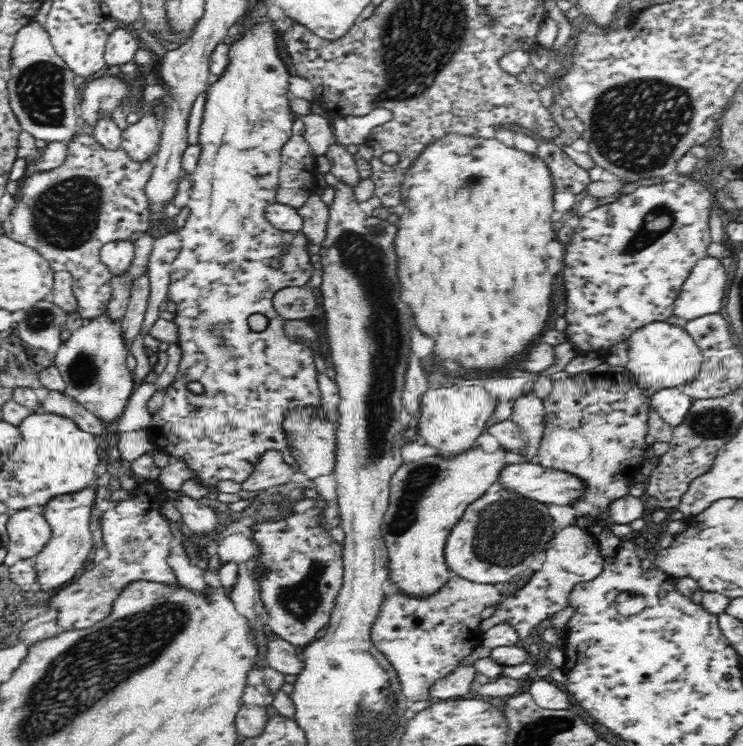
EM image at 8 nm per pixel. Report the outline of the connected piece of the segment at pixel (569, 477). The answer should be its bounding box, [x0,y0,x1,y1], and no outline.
[499,459,588,506]

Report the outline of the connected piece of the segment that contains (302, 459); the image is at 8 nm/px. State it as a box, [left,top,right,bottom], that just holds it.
[282,407,337,480]

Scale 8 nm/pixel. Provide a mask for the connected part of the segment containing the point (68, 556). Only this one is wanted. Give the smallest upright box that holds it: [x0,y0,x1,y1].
[32,487,98,594]

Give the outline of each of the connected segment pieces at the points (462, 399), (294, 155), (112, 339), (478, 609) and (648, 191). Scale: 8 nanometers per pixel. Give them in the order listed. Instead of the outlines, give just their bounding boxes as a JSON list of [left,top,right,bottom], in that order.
[[418,381,496,458],[277,135,319,209],[52,314,137,424],[371,574,504,703],[563,175,715,353]]

